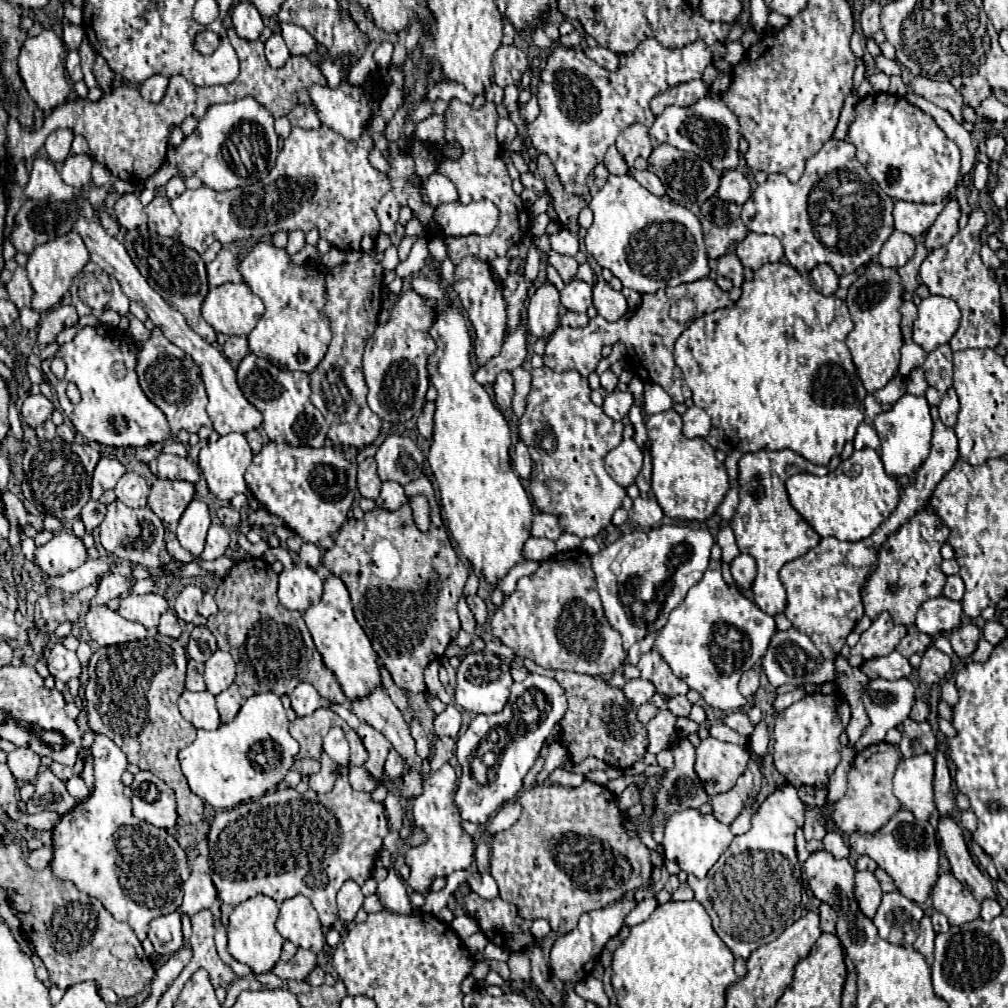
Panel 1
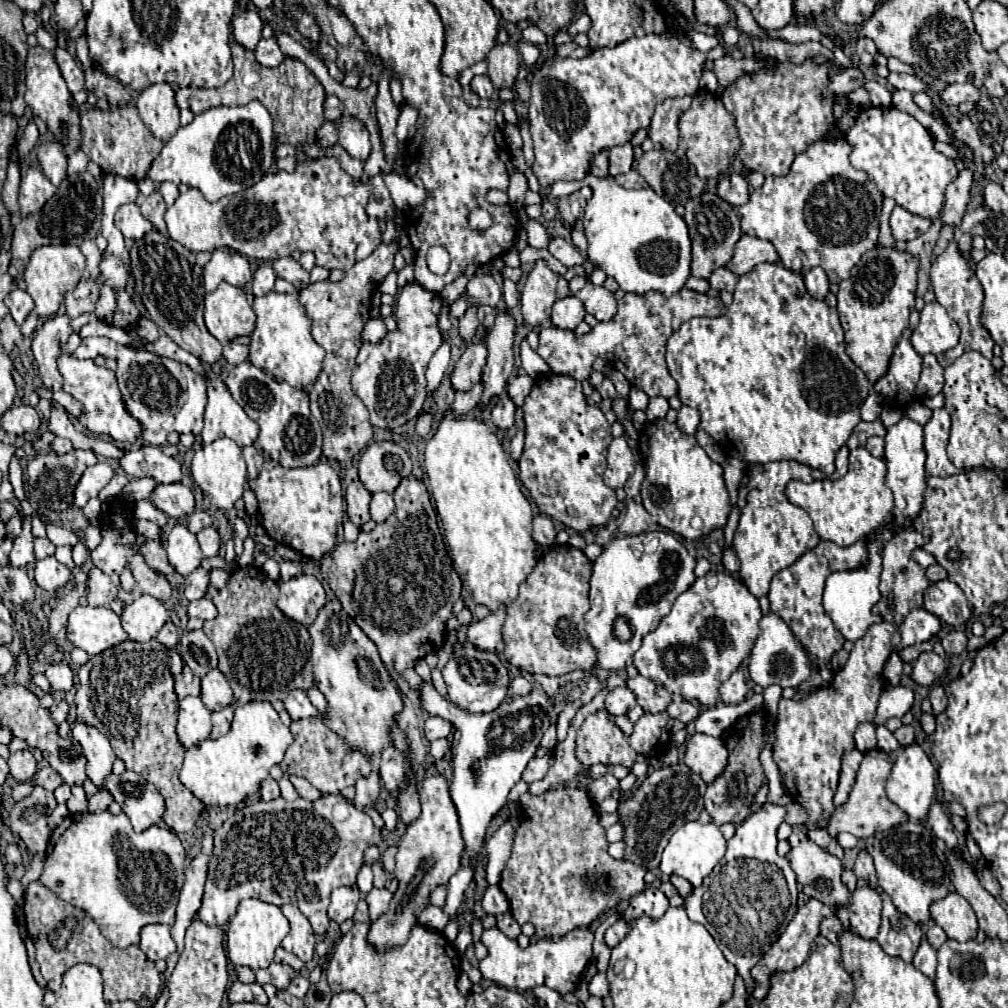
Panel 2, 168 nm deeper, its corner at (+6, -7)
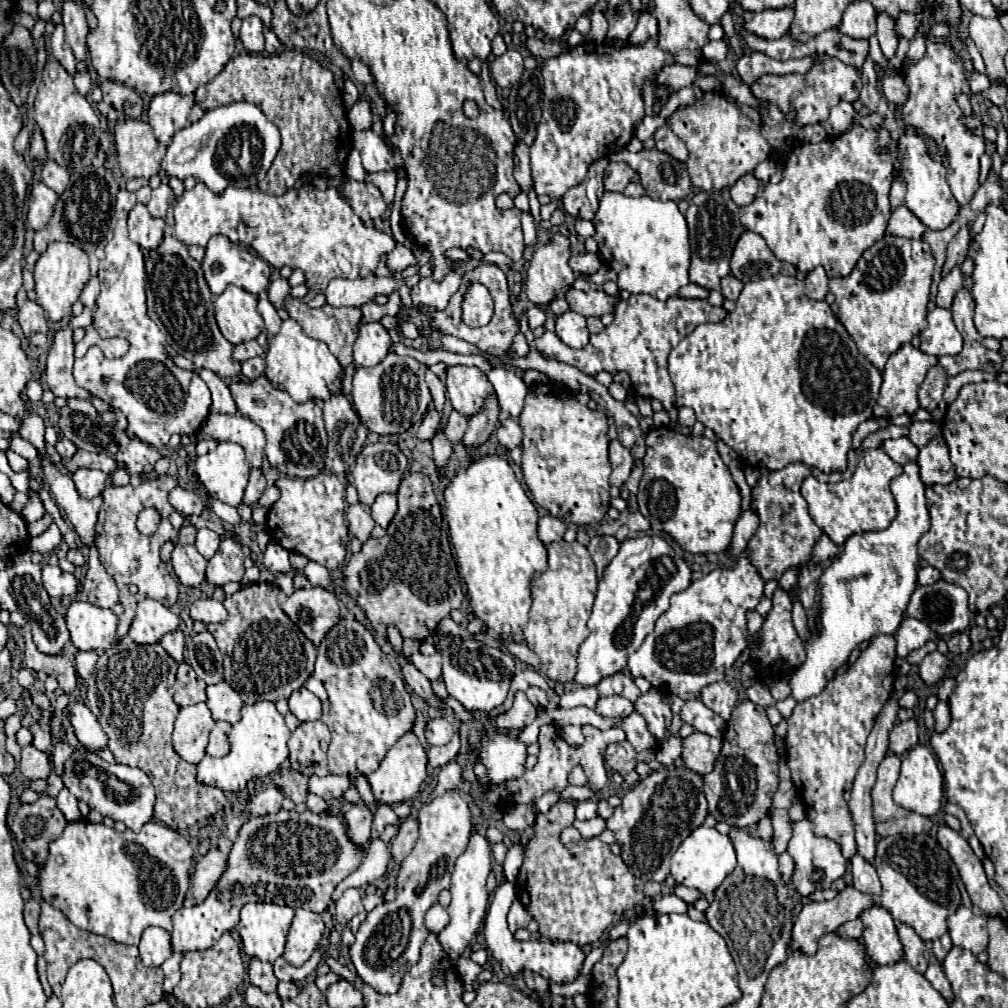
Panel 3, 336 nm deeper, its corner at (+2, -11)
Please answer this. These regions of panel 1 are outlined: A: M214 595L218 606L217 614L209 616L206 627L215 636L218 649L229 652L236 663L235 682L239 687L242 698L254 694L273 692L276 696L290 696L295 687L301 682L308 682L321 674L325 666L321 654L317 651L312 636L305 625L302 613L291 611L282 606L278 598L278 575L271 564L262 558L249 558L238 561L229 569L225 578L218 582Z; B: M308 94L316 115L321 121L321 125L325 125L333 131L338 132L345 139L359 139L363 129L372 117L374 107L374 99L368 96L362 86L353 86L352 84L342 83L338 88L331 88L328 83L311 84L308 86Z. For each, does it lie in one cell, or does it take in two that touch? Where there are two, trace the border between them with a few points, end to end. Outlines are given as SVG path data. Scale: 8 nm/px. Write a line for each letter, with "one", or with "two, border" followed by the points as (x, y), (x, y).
A: one
B: one

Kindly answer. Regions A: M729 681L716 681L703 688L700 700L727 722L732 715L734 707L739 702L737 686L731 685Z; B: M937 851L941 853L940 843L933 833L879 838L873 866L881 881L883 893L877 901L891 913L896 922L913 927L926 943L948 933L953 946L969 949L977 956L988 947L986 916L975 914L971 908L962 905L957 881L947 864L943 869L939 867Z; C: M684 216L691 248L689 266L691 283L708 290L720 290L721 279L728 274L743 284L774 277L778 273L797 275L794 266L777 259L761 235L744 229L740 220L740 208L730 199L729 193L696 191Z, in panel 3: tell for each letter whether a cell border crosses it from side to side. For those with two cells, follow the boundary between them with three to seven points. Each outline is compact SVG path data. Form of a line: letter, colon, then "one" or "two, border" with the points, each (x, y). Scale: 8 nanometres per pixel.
A: one
B: two, border (961, 905), (946, 917), (948, 932)
C: two, border (746, 230), (738, 238), (732, 250), (729, 260), (730, 273)

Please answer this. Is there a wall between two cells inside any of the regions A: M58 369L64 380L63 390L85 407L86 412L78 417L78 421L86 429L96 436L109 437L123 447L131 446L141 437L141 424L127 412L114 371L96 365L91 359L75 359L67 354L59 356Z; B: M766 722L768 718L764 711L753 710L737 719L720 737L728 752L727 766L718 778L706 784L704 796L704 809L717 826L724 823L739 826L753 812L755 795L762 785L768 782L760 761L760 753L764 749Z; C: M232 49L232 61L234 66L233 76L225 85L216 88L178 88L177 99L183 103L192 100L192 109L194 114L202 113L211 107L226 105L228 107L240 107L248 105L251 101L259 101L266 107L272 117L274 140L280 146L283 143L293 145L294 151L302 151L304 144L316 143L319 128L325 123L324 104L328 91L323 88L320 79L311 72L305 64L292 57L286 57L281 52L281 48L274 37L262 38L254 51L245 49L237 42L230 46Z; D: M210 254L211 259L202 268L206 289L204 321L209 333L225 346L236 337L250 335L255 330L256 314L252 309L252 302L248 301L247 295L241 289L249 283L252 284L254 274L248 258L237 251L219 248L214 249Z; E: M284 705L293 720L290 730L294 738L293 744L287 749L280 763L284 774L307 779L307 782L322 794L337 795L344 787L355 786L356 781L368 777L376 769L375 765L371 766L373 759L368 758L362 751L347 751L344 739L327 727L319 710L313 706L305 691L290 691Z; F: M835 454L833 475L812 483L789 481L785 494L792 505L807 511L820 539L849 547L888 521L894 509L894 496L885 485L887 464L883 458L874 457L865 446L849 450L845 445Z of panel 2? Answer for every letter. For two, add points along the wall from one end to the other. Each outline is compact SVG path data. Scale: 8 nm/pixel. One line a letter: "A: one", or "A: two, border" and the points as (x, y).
A: one
B: one
C: two, border (254, 51), (254, 56), (264, 66), (270, 67), (276, 66), (285, 56)
D: two, border (240, 288), (234, 284), (222, 281), (213, 290), (206, 292)
E: two, border (320, 715), (299, 718), (293, 721)
F: two, border (851, 450), (848, 455), (848, 466), (845, 474), (835, 480), (828, 477)

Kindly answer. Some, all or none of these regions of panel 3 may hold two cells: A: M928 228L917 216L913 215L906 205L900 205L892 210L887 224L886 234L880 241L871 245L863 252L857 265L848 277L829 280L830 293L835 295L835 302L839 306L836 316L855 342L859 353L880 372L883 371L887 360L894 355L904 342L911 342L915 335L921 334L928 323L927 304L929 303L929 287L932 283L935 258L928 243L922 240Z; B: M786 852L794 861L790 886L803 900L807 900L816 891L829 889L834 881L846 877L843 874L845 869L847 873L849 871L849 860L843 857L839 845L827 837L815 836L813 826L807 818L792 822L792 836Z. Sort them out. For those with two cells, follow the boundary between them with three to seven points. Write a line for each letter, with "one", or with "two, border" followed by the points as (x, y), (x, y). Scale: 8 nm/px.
A: two, border (887, 233), (905, 238), (921, 239)
B: one

